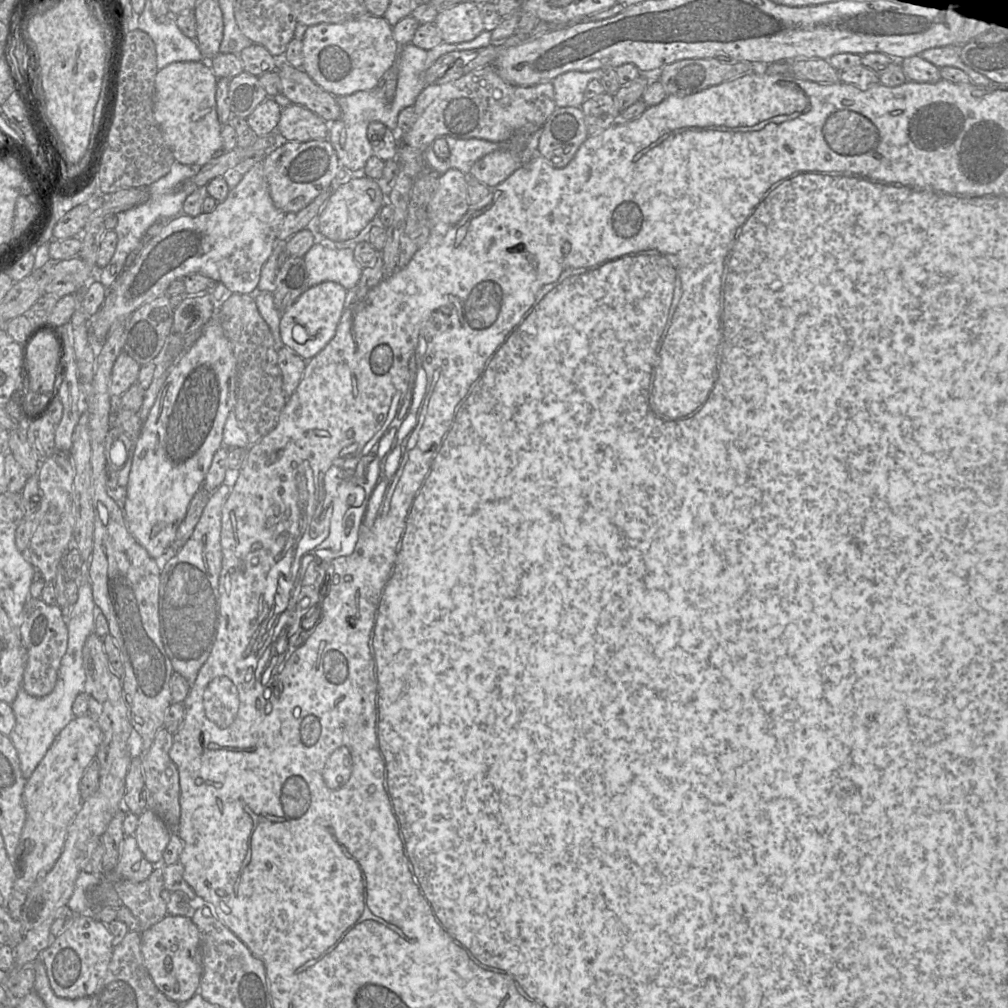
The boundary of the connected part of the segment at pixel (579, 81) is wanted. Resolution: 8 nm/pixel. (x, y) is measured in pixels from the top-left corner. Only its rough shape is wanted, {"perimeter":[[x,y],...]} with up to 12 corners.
{"perimeter":[[603,69],[554,78],[556,107],[581,107]]}

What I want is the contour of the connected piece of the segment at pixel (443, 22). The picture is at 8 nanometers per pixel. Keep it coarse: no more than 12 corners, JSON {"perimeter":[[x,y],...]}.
{"perimeter":[[480,5],[440,11],[434,24],[448,44],[485,31]]}

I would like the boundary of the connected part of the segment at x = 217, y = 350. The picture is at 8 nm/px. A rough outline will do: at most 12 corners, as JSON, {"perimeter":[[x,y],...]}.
{"perimeter":[[215,310],[135,443],[122,510],[158,560],[236,402]]}

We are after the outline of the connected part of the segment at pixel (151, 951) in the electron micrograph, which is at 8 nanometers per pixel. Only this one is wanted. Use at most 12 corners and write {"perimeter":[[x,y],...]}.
{"perimeter":[[188,916],[141,934],[141,954],[167,998],[199,992],[200,937]]}

